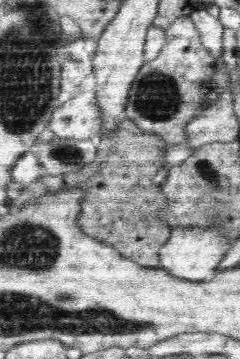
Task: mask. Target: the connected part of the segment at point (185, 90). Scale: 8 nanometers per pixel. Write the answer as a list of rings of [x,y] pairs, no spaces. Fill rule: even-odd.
[[[189,16],[176,18],[164,31],[165,46],[155,60],[146,62],[140,69],[124,111],[126,118],[143,131],[155,133],[166,143],[176,145],[186,141],[185,125],[201,112],[201,103],[211,90],[216,60],[203,47],[199,31]]]

